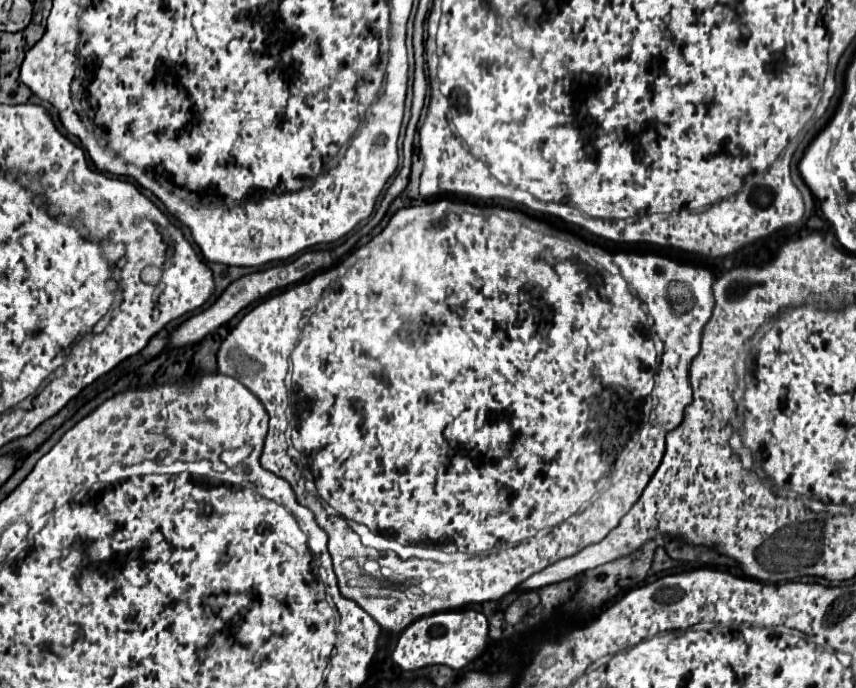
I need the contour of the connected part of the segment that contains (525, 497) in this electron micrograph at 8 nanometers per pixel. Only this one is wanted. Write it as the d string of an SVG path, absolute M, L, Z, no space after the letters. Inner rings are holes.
M443 197L443 198L440 198L440 199L439 199L439 200L436 200L436 201L432 201L432 202L426 202L426 203L424 203L424 204L422 204L422 205L416 205L416 206L409 206L409 207L405 207L405 208L402 208L402 209L400 209L400 210L398 210L398 211L397 211L397 212L396 212L396 213L394 213L394 214L393 214L393 216L392 216L392 217L391 217L391 218L390 218L390 220L389 220L389 223L388 223L388 224L387 224L387 226L386 226L386 227L385 227L385 228L384 228L384 230L383 230L383 231L382 231L382 232L381 232L381 233L380 233L380 234L378 234L378 235L377 235L377 236L375 236L375 237L374 237L374 238L372 238L372 239L371 239L371 240L370 240L370 241L369 241L369 242L368 242L368 243L367 243L367 244L366 244L366 245L364 245L364 246L361 246L361 247L360 247L360 248L358 248L358 249L355 249L355 250L354 250L354 251L353 251L353 252L351 252L351 253L350 253L350 254L349 254L349 255L348 255L348 256L347 256L347 257L346 257L346 258L345 258L345 259L344 259L344 260L343 260L343 261L341 261L341 262L340 262L340 263L338 263L338 264L337 264L337 265L336 265L336 266L334 266L334 267L332 267L332 268L331 268L331 269L329 269L329 270L326 270L326 272L320 272L320 274L316 274L316 276L314 276L314 278L312 278L312 280L310 280L310 282L302 282L302 284L294 284L294 286L290 286L290 288L286 288L286 290L282 290L282 292L280 292L280 294L276 294L276 296L270 296L270 298L266 298L266 300L264 300L264 302L260 302L260 304L258 304L258 306L256 306L256 308L252 308L252 310L250 310L250 312L248 312L248 314L246 314L246 316L244 316L244 318L242 318L242 320L240 320L240 322L238 322L238 326L236 326L236 328L234 328L234 330L232 330L232 332L230 332L230 334L228 334L228 338L226 338L226 340L224 340L224 342L222 342L222 344L220 344L220 350L218 350L218 372L220 372L220 374L226 374L226 376L232 376L232 378L236 378L236 380L238 380L238 382L242 382L242 384L244 384L244 386L246 386L246 388L248 388L248 390L250 390L250 392L252 392L252 394L254 394L254 396L256 396L256 398L258 398L258 400L260 400L260 402L262 402L262 406L264 406L264 410L266 410L266 412L268 412L268 416L270 416L270 422L268 422L268 434L266 434L266 440L264 440L264 448L262 448L262 456L260 456L260 464L262 464L262 468L264 468L264 470L268 470L268 472L274 472L274 474L276 474L276 476L280 476L280 478L284 478L284 480L288 480L288 482L290 482L290 486L292 486L292 490L294 490L294 494L296 494L296 498L298 498L298 502L300 502L300 504L302 504L302 506L306 506L306 508L310 508L310 510L312 510L312 512L314 512L314 518L316 518L316 522L318 522L318 526L320 526L320 528L324 528L324 530L326 530L326 532L328 532L328 536L330 536L330 542L328 542L328 548L330 548L330 554L332 554L332 560L334 560L334 572L336 572L336 576L338 576L338 588L340 588L340 594L342 594L342 596L344 596L344 598L350 598L350 600L354 600L354 602L356 602L356 604L358 604L358 606L360 606L360 608L362 608L362 610L366 610L366 612L368 612L368 614L370 614L370 616L372 616L372 618L374 618L374 620L376 620L376 622L378 622L378 624L380 624L380 628L382 628L382 634L380 634L380 638L378 638L378 648L388 648L388 652L392 652L392 650L394 650L394 646L396 646L396 640L398 640L398 634L400 634L400 632L402 632L402 630L404 630L404 628L406 628L406 626L408 626L408 624L410 624L410 622L414 622L414 620L416 620L416 618L420 618L420 616L426 616L426 614L436 614L436 612L446 612L446 610L458 610L458 608L462 608L462 606L466 606L466 604L482 604L482 602L488 602L488 600L498 600L498 598L502 598L502 596L506 596L506 594L508 594L508 592L512 592L512 590L514 590L514 588L516 588L516 586L518 586L518 584L520 584L520 582L522 582L522 580L524 580L524 578L528 578L528 576L532 576L532 574L536 574L536 572L540 572L540 570L542 570L542 568L546 568L546 566L550 566L550 564L554 564L554 562L558 562L558 560L560 560L560 558L568 558L568 556L572 556L572 554L576 554L576 552L580 552L580 550L582 550L582 548L586 548L586 546L590 546L590 544L596 544L596 542L600 542L600 540L602 540L602 538L606 538L606 536L608 536L608 532L610 532L610 530L612 530L612 528L616 528L616 526L618 526L618 522L620 522L620 518L622 518L622 516L624 516L624 514L626 514L626 512L628 512L628 511L629 511L629 510L630 510L630 508L632 508L632 506L634 506L634 504L636 504L636 500L638 500L638 498L640 498L640 494L642 494L642 490L644 490L644 488L646 488L646 484L648 484L648 482L650 482L650 478L652 478L652 476L654 476L654 472L656 472L656 468L658 468L658 466L660 466L660 462L662 462L662 456L664 456L664 444L666 444L666 434L668 434L668 432L672 432L672 430L674 430L674 428L678 428L678 426L680 426L680 422L682 422L682 418L684 418L684 408L686 408L686 406L688 406L688 404L690 404L690 402L692 402L692 388L690 388L690 386L688 386L688 370L690 370L690 364L692 364L692 360L694 360L694 358L696 358L696 356L698 356L698 350L700 350L700 330L702 330L702 328L704 328L704 324L706 324L706 322L708 322L708 318L710 318L710 314L712 314L712 282L714 282L714 276L712 276L712 272L710 272L710 270L706 270L706 268L702 268L702 266L694 266L694 264L682 264L682 262L676 262L676 260L670 260L670 258L664 258L664 256L659 256L659 255L658 255L658 254L653 254L653 253L652 253L652 254L636 254L636 253L624 253L624 252L623 252L623 253L616 253L616 254L612 254L612 253L610 253L610 252L608 252L608 251L607 251L607 250L604 250L604 249L599 249L599 250L601 250L601 251L599 251L599 252L598 252L598 253L595 253L595 254L593 254L593 253L592 253L592 252L593 252L593 250L592 250L592 248L601 248L601 247L599 247L599 246L596 246L596 245L593 245L593 244L591 244L591 243L587 243L587 242L585 242L585 241L584 241L584 240L582 240L582 239L579 239L579 238L576 238L576 237L574 237L574 236L572 236L572 235L571 235L571 234L570 234L570 233L567 233L567 232L562 232L562 231L557 231L557 230L555 230L555 229L553 229L553 228L552 228L552 227L551 227L551 226L549 226L549 225L548 225L548 224L546 224L546 223L544 223L544 222L542 222L542 221L539 221L539 220L537 220L537 219L534 219L534 218L530 218L530 217L527 217L527 216L526 216L526 215L525 215L525 214L522 214L522 213L520 213L520 212L516 212L516 211L513 211L513 210L508 210L508 209L503 209L503 208L498 208L498 207L492 207L492 208L488 208L488 210L487 210L487 211L486 211L486 210L485 210L485 209L484 209L484 211L482 211L482 214L469 214L469 213L468 213L468 212L469 212L469 211L470 211L470 210L469 210L469 207L471 207L471 204L468 204L468 203L466 203L466 202L460 202L460 201L454 201L454 200L451 200L451 199L449 199L449 198L446 198L446 197ZM648 322L654 322L654 324L653 324L653 325L652 325L652 326L651 326L651 327L649 327L649 328L648 328ZM290 354L292 354L292 364L294 364L294 374L292 374L292 382L294 382L294 390L292 390L292 399L291 399L291 397L290 397L290 391L291 391L291 389L290 389L290 386L289 386L289 384L288 384L288 383L286 383L286 382L285 382L285 379L284 379L284 376L286 376L286 370L288 370L288 369L289 369L289 368L290 368L290 365L291 365L291 362L289 362L289 367L288 367L288 358L290 358ZM288 404L289 404L289 406L291 406L291 405L292 405L292 408L294 408L294 416L296 416L296 430L292 430L292 446L294 446L294 448L296 448L296 450L298 450L298 452L300 452L300 454L302 454L302 456L304 456L304 460L308 460L308 462L302 462L302 464L304 464L304 468L306 468L306 470L310 470L310 474L312 474L312 478L314 478L314 482L316 482L316 490L318 490L318 494L320 494L320 498L322 498L322 500L324 500L324 502L328 502L328 504L330 504L330 506L332 506L332 508L334 508L334 510L336 510L336 512L338 512L338 514L340 514L340 516L342 516L342 518L344 518L344 520L352 520L352 522L358 522L358 524L364 524L364 526L368 526L368 528L370 528L370 530L372 530L372 532L380 532L380 534L384 534L384 536L390 536L390 538L394 538L394 540L396 540L396 542L400 542L400 544L410 544L410 546L422 546L422 544L424 544L424 546L436 546L436 548L448 548L448 546L456 546L456 550L458 550L458 552L466 552L466 554L476 554L476 556L470 556L470 558L466 558L466 560L464 560L464 562L452 562L452 564L438 564L438 562L424 562L424 560L418 560L418 558L412 558L412 560L400 560L400 558L398 558L398 556L392 556L392 554L390 554L390 556L386 556L386 558L378 558L378 556L376 556L376 552L374 552L374 550L372 550L372 548L366 548L366 546L362 546L362 544L360 544L360 538L358 538L358 534L356 534L356 532L354 532L354 530L352 530L352 528L350 528L350 526L348 526L348 524L346 524L346 522L344 522L344 520L342 520L342 518L338 518L338 516L328 516L328 514L326 514L326 512L324 512L324 508L322 508L322 504L320 504L320 502L318 502L318 500L316 500L316 498L312 498L312 496L306 496L306 494L304 494L304 478L302 478L302 472L300 472L300 470L298 470L298 466L296 466L296 464L294 464L294 460L292 460L292 458L290 458L290 456L288 456L288 454L286 454L286 448L288 448L288 442L286 442L286 436L284 436L284 432L286 432L286 430L287 430L287 429L286 429L286 426L289 426L289 425L288 425L288 420L286 420L286 408L289 408L289 407L288 407ZM346 558L354 558L354 560L356 560L356 564L358 564L358 566L356 566L356 570L346 570L346 568L344 568L344 566L340 566L340 562L342 562L342 560L346 560ZM368 560L374 560L374 562L378 562L378 566L380 566L380 568L390 568L390 570L392 570L392 572L394 572L394 574L396 574L396 576L394 576L394 578L398 578L398 582L400 582L400 584L398 584L398 582L396 582L396 580L394 580L394 582L392 582L392 580L386 580L386 578L384 578L384 576L370 576L370 574L368 574L368 572L366 572L366 570L364 570L364 564L366 564L366 562L368 562Z

